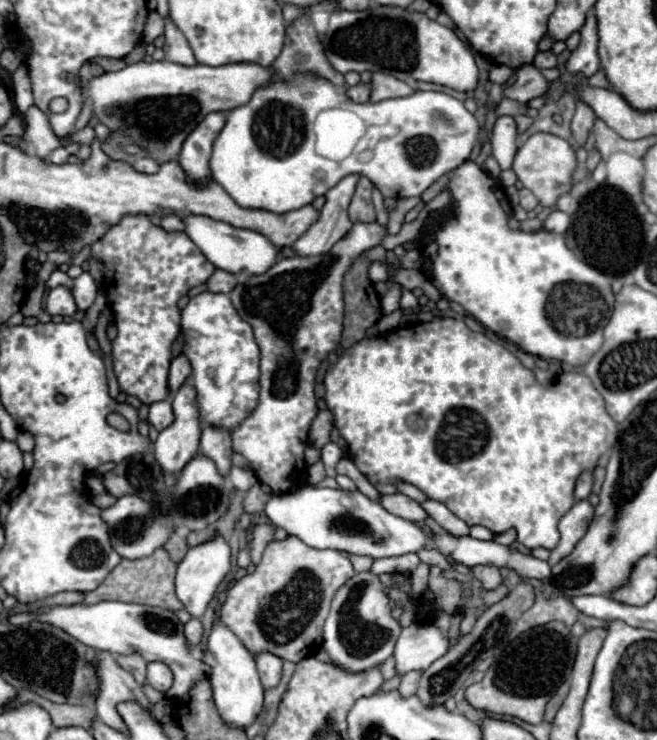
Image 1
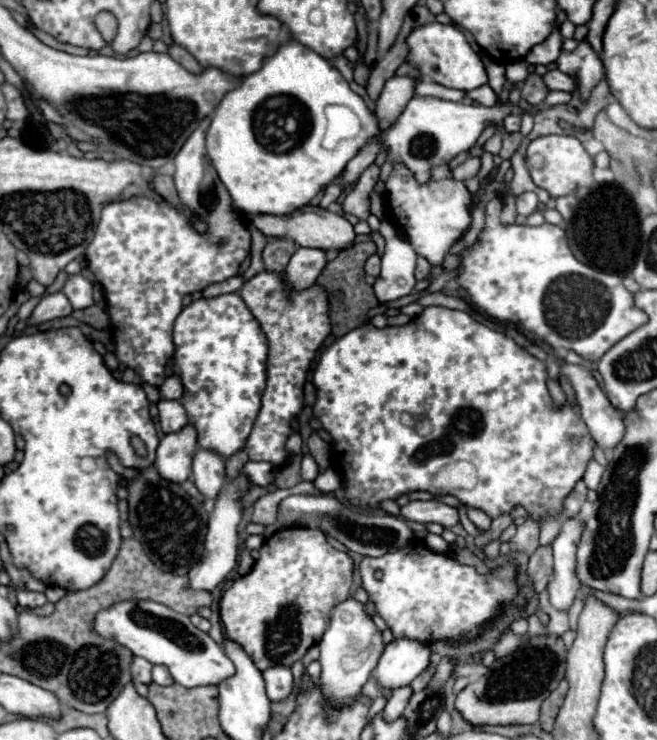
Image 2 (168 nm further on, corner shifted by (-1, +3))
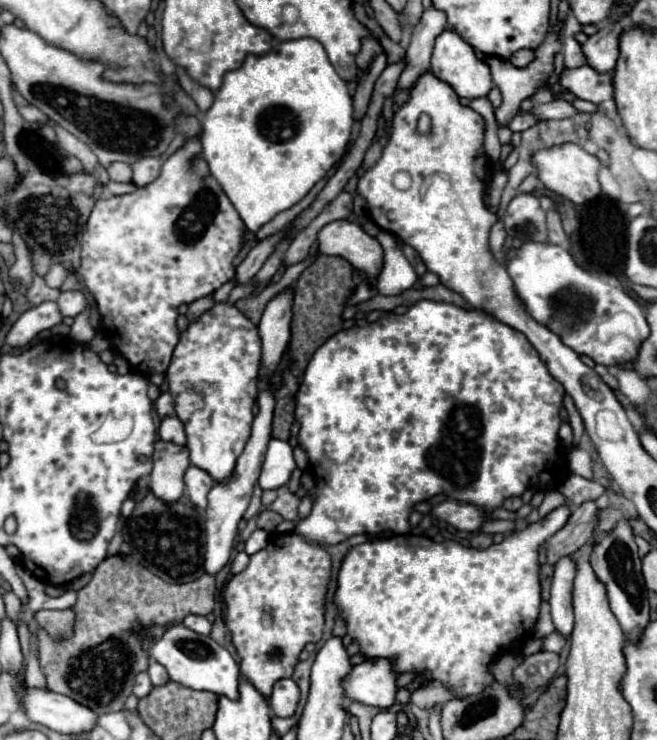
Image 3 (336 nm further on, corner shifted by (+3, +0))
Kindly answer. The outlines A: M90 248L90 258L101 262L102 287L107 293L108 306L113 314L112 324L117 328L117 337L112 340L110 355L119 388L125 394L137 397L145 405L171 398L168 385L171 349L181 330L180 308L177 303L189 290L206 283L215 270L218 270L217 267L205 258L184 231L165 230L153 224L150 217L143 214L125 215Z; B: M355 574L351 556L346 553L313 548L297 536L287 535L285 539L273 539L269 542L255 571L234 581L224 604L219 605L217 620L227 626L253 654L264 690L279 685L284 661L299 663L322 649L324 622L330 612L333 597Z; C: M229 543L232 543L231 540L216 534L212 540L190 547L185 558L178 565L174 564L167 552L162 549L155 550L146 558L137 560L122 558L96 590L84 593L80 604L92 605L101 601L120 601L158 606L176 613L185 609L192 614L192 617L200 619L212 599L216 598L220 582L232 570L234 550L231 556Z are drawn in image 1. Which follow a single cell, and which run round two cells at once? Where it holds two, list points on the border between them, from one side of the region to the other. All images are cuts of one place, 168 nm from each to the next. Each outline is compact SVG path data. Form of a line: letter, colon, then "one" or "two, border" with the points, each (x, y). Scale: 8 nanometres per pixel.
A: one
B: two, border (255, 657), (259, 653), (268, 651), (277, 655), (283, 661)
C: two, border (177, 565), (174, 575), (175, 594), (184, 608)

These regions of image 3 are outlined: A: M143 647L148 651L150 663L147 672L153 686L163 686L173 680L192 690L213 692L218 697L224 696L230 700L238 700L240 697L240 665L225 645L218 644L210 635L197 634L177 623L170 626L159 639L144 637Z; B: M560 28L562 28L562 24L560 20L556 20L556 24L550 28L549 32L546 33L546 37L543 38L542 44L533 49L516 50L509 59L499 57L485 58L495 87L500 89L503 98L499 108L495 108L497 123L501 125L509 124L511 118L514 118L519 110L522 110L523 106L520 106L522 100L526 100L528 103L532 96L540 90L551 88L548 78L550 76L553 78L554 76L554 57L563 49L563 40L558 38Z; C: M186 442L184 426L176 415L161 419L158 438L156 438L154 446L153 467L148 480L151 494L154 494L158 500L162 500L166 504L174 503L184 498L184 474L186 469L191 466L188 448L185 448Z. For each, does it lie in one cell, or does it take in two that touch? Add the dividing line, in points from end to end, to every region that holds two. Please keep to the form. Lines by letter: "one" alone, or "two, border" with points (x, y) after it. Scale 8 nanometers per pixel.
A: two, border (150, 662), (152, 660), (161, 663), (165, 667), (170, 679)
B: two, border (533, 49), (533, 56), (521, 67), (514, 65), (508, 60)
C: two, border (158, 438), (171, 441), (184, 446)

